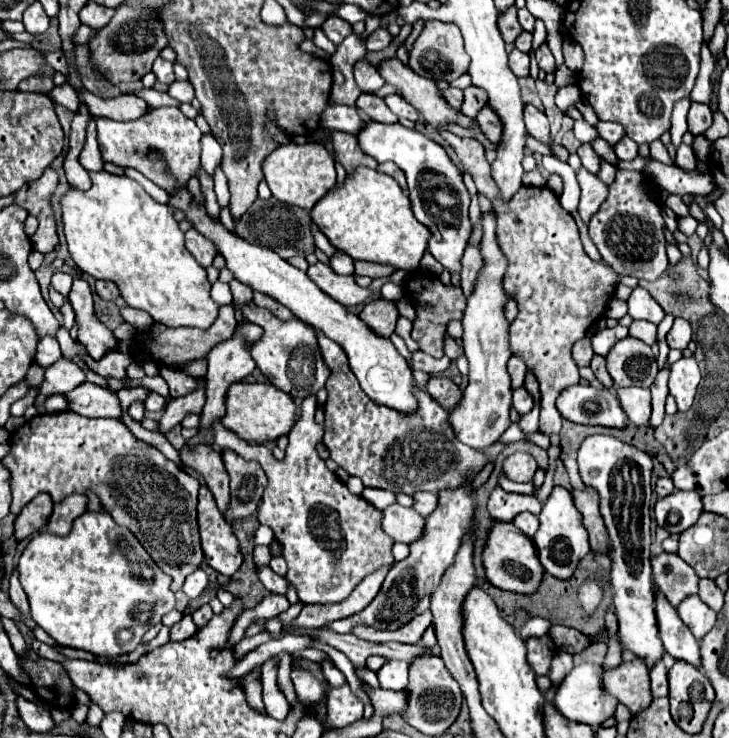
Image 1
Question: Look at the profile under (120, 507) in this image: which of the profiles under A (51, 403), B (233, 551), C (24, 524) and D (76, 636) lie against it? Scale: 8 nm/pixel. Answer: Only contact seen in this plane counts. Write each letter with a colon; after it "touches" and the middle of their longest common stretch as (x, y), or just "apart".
A: touches (57, 412)
B: touches (198, 525)
C: touches (34, 497)
D: touches (142, 546)

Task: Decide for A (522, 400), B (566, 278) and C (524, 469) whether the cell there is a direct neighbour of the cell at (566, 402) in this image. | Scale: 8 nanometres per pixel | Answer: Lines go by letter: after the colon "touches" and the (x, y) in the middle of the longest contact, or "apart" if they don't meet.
A: apart
B: touches (557, 398)
C: apart

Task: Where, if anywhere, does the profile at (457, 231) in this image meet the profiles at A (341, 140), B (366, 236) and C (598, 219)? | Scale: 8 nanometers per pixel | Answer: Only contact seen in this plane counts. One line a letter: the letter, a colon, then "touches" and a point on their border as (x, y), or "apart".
A: touches (364, 151)
B: touches (419, 221)
C: apart

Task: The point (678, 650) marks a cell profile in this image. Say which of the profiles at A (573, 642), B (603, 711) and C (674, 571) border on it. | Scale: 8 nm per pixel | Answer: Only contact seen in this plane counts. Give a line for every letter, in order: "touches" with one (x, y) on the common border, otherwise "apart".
A: apart
B: apart
C: touches (667, 600)

